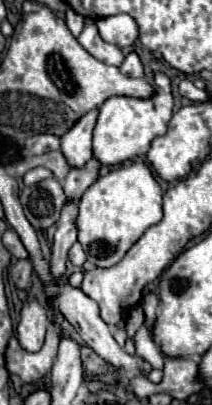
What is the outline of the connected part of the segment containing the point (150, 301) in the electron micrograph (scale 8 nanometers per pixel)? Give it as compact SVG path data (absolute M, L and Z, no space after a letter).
M149 292L144 296L142 305L145 314L145 323L151 334L158 313L159 299L153 292Z

